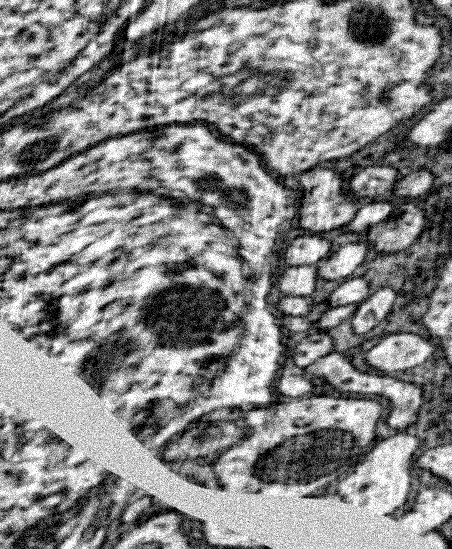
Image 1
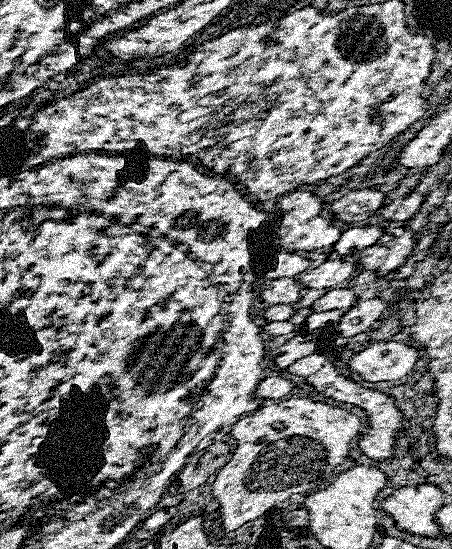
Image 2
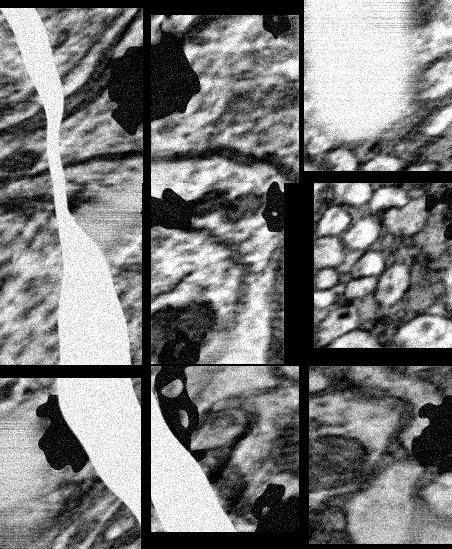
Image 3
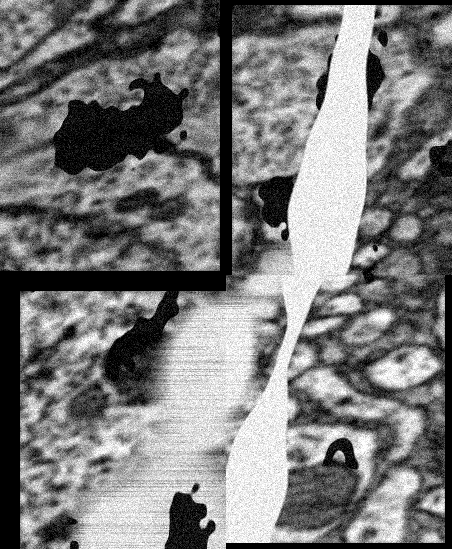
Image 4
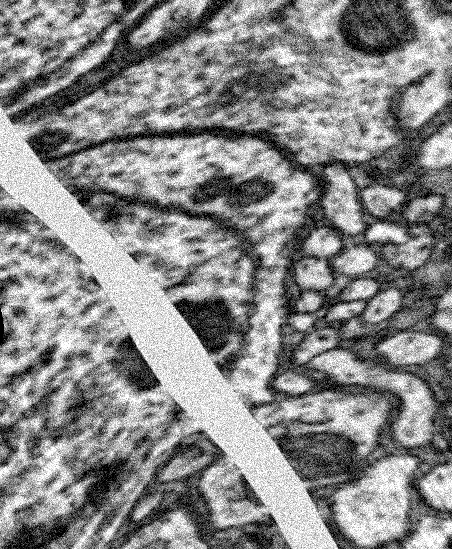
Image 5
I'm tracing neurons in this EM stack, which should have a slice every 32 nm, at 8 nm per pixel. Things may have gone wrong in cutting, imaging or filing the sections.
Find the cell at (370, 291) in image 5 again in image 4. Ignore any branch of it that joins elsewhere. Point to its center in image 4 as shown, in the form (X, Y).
(342, 305)

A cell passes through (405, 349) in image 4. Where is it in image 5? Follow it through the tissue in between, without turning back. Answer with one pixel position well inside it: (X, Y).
(407, 348)

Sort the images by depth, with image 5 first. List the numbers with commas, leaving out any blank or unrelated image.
5, 3, 2, 1, 4

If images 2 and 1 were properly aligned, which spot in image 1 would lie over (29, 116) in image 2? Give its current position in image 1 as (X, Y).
(45, 123)

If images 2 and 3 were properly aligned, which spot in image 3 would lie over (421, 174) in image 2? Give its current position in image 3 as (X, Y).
(437, 143)

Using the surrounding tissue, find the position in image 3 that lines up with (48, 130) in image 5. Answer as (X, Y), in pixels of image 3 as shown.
(20, 150)

